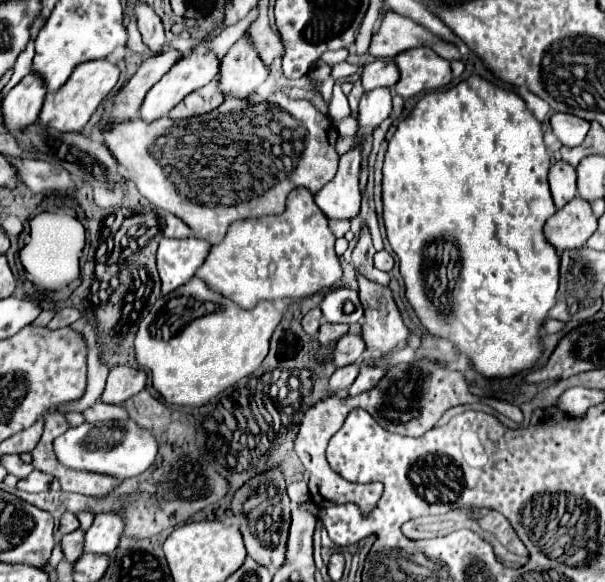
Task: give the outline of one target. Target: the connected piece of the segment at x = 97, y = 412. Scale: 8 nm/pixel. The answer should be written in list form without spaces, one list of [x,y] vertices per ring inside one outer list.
[[[95,402],[91,408],[87,408],[85,412],[85,420],[87,422],[101,422],[101,420],[125,420],[129,414],[123,406],[115,406],[115,404],[105,404],[105,402]]]

